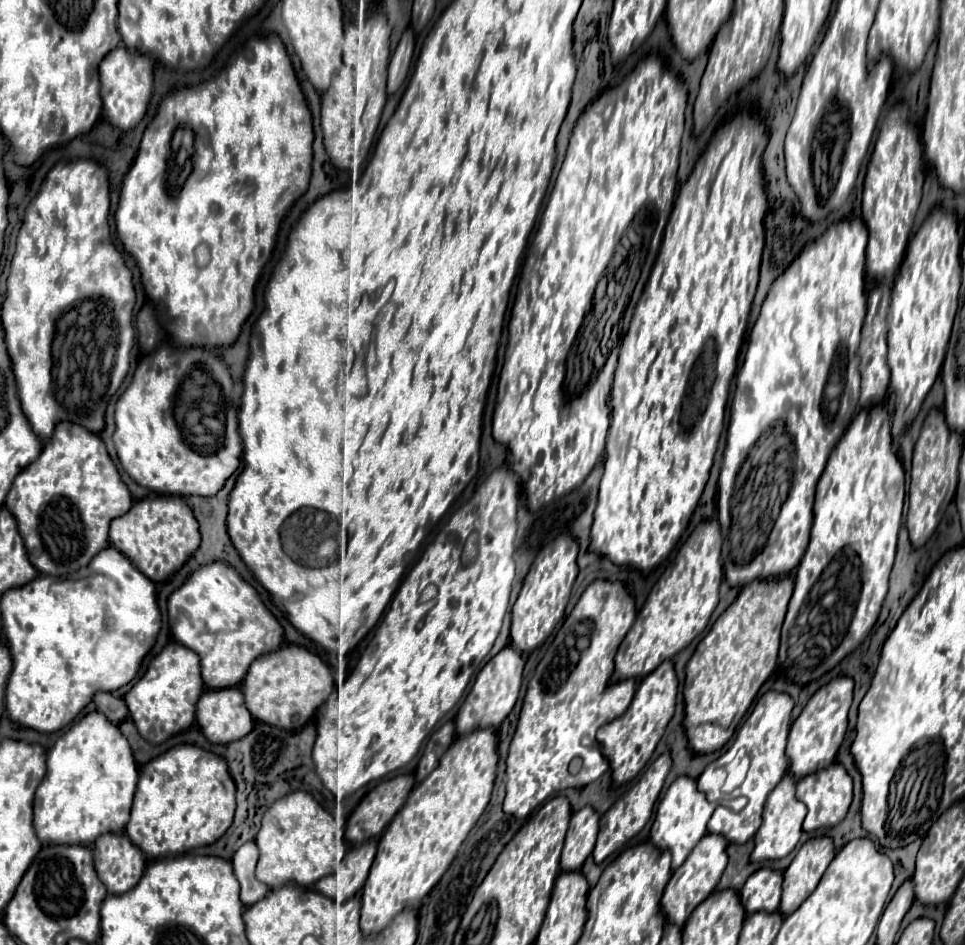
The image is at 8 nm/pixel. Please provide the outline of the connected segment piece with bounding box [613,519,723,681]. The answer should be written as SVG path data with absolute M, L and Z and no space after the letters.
M705 519L693 529L689 539L677 551L675 561L653 585L645 605L637 613L633 627L619 645L613 679L641 679L643 675L649 675L663 659L671 659L705 629L719 601L719 583L723 577L721 543L723 537L715 519Z

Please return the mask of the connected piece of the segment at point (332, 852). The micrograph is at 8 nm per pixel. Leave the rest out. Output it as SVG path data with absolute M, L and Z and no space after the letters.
M291 791L279 797L265 811L261 829L255 837L255 845L259 847L257 879L267 883L269 889L277 889L287 881L293 881L301 887L309 887L323 875L331 875L333 867L341 863L345 851L349 849L349 843L345 839L344 801L347 797L333 796L335 815L325 811L309 791Z

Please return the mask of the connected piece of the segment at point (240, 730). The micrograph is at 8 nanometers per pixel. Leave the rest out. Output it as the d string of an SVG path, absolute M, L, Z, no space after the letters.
M225 687L225 689L207 689L197 701L197 725L205 733L211 743L231 743L247 735L255 721L247 711L243 691L239 687Z

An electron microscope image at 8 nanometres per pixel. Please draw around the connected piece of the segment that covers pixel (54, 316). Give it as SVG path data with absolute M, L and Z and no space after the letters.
M93 159L59 161L43 179L35 199L31 199L31 203L27 205L23 225L17 235L17 249L15 249L15 255L11 261L11 273L7 279L9 297L5 297L3 307L1 307L1 323L5 329L5 343L7 343L7 351L11 355L13 373L15 373L15 381L17 381L17 393L19 393L23 413L27 415L35 435L39 435L41 439L51 437L51 431L57 421L71 421L71 423L83 425L85 429L89 429L93 433L99 433L105 425L107 401L111 399L111 395L115 395L115 391L119 389L121 381L125 379L125 375L129 371L129 353L131 353L133 337L135 337L135 331L133 331L135 289L133 289L131 271L127 269L125 261L121 259L121 253L111 243L111 227L109 227L107 217L109 217L109 173L107 173L107 169Z

